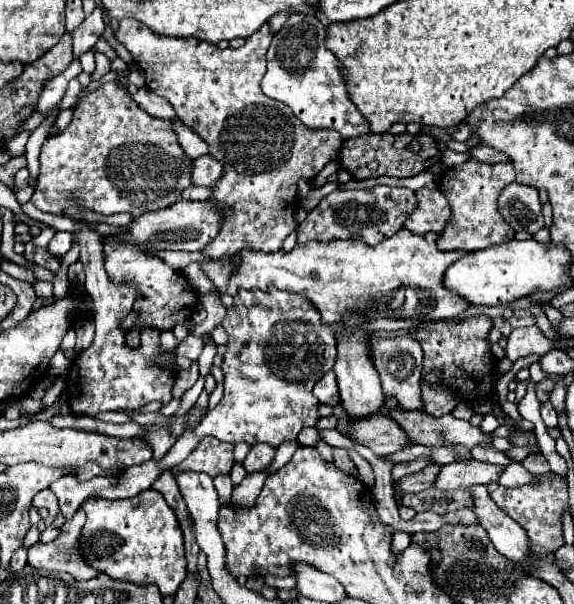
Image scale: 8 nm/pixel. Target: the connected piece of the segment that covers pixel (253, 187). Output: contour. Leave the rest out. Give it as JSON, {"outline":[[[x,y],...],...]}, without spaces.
{"outline":[[[121,19],[117,41],[127,47],[133,55],[135,65],[145,71],[145,83],[151,91],[167,99],[177,117],[197,131],[209,145],[209,153],[223,165],[223,177],[211,187],[211,199],[217,207],[223,207],[223,223],[219,235],[201,249],[205,257],[233,255],[239,247],[255,247],[261,251],[281,249],[283,239],[295,231],[295,209],[297,201],[297,181],[313,179],[329,161],[335,159],[339,143],[343,141],[335,131],[311,131],[303,127],[291,109],[275,99],[269,99],[261,91],[261,79],[265,75],[265,53],[273,39],[269,23],[263,23],[259,31],[247,37],[245,45],[239,49],[219,49],[213,43],[203,43],[195,37],[167,37],[151,31],[147,25],[135,19]]]}

